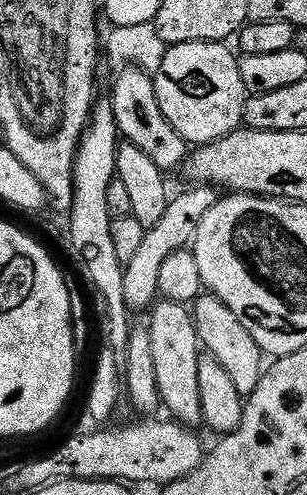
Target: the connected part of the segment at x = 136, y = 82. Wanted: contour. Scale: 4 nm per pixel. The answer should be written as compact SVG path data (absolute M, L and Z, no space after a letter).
M124 67L123 72L115 80L115 85L111 88L109 99L113 106L115 121L119 127L120 137L126 143L137 146L153 162L162 168L164 173L171 174L175 167L182 165L189 155L189 145L186 140L173 130L173 126L165 118L161 106L157 102L155 93L155 81L140 68Z

